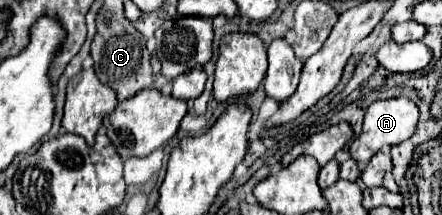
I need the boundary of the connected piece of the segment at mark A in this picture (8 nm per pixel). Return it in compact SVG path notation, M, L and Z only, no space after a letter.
M395 97L395 99L385 99L385 101L375 101L367 107L365 117L363 117L363 131L357 139L353 139L349 147L349 155L359 163L367 165L369 159L381 149L381 147L391 147L397 145L405 139L409 139L415 133L419 121L419 109L417 105L407 99L407 97Z

